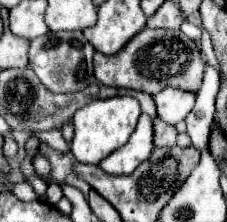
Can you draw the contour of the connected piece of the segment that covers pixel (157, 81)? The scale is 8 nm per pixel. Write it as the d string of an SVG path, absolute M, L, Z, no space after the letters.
M144 28L118 54L94 54L94 76L100 84L116 88L134 88L148 94L156 94L166 86L192 88L192 92L198 92L202 84L202 72L204 60L200 56L200 46L188 36L184 36L180 30L168 32Z

